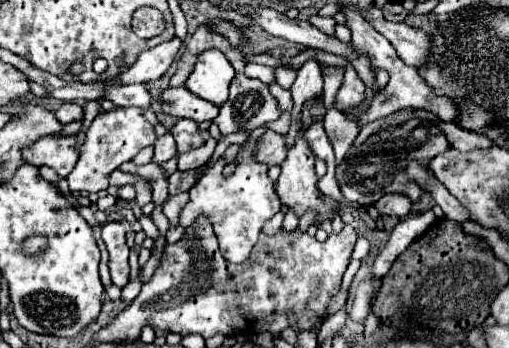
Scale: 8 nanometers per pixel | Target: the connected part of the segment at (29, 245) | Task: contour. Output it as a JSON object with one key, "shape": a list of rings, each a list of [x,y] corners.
{"shape":[[[28,236],[24,242],[22,242],[22,252],[26,252],[28,256],[32,254],[42,254],[46,250],[46,236]]]}

